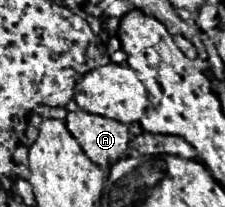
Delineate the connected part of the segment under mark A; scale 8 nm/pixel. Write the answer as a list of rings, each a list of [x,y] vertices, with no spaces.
[[[84,110],[68,112],[66,126],[76,136],[88,158],[102,168],[110,168],[134,146],[130,128],[124,122],[106,116],[88,114]]]

